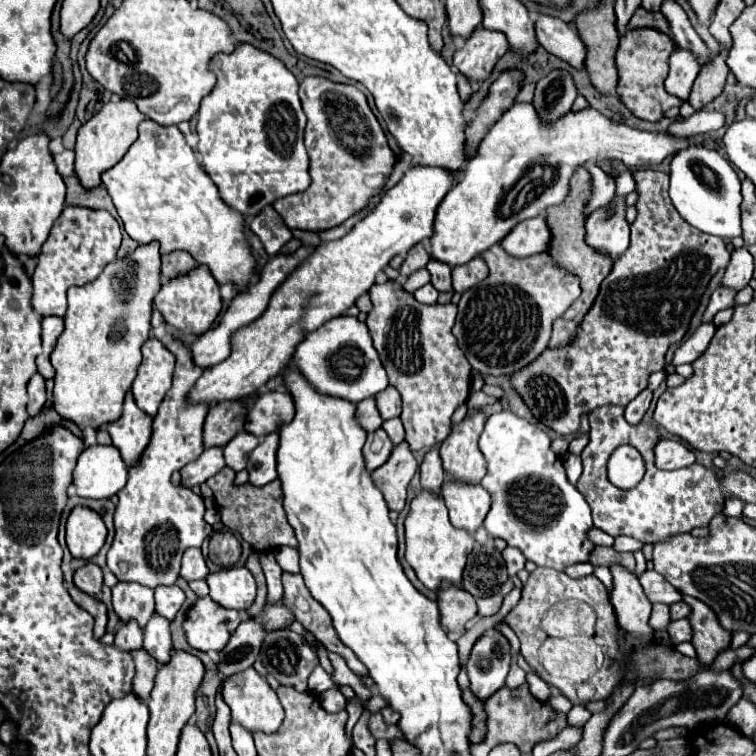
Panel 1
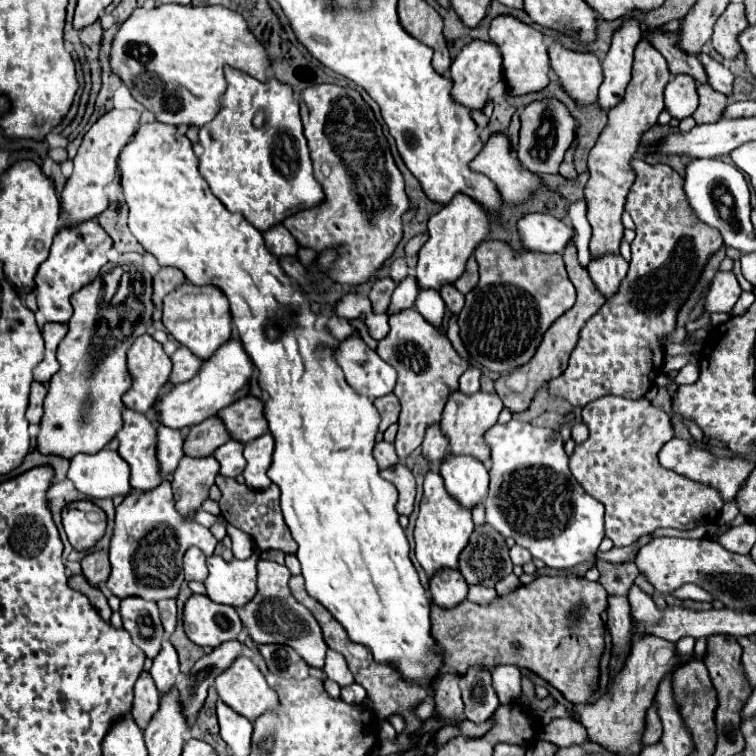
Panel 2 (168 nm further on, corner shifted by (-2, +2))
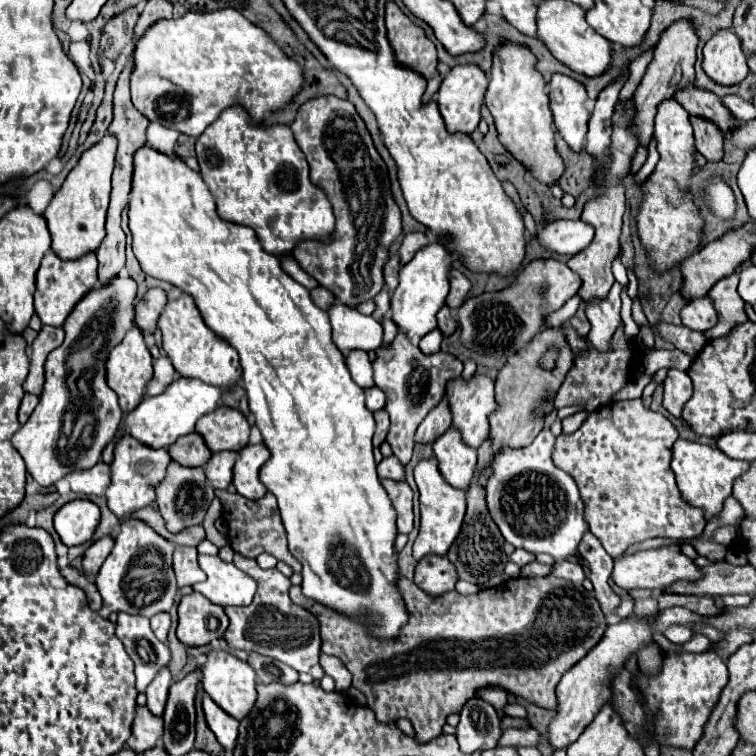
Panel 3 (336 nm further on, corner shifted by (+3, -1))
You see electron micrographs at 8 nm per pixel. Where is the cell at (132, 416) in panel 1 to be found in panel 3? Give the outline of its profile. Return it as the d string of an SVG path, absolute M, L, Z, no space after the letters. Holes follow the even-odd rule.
M123 436L121 440L117 440L115 460L111 464L111 484L107 486L105 496L109 510L119 518L119 522L127 520L135 510L145 508L155 500L155 486L159 484L159 480L165 478L169 462L171 458L163 448L153 450L131 436Z

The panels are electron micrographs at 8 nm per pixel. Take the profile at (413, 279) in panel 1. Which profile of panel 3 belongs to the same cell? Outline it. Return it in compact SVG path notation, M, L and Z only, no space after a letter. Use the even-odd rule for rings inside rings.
M385 316L385 320L383 320L383 328L385 328L385 338L383 338L383 344L381 344L381 346L385 348L385 346L389 346L389 344L393 342L393 338L397 336L397 326L395 326L395 322L393 322L391 318Z

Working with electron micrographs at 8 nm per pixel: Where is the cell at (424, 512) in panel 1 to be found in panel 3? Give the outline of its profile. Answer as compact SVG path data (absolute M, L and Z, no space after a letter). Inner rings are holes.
M429 458L429 460L421 460L415 466L415 482L419 488L419 502L421 502L421 528L413 544L415 560L421 560L427 554L445 556L455 536L459 534L465 516L465 492L459 488L451 488L451 484L443 480L437 464L439 462L435 458Z

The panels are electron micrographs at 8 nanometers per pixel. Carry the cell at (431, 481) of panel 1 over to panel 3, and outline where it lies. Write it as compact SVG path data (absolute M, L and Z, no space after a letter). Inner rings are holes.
M447 396L425 416L425 420L419 424L415 440L421 444L435 442L447 428L451 426L451 410L447 404Z

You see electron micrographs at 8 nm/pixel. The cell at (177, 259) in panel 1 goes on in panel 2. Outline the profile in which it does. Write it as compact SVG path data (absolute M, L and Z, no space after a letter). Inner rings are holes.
M162 267L154 275L154 295L152 295L152 301L156 305L160 305L164 295L168 295L176 285L182 285L182 283L186 283L186 277L180 273L180 269L176 269L176 267Z

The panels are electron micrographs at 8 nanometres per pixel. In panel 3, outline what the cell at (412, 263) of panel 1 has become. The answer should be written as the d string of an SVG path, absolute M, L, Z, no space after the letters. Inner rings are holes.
M411 232L411 234L407 234L405 240L403 240L403 244L401 244L401 264L411 262L413 256L421 248L425 248L427 244L429 244L429 240L427 240L427 236L423 232Z

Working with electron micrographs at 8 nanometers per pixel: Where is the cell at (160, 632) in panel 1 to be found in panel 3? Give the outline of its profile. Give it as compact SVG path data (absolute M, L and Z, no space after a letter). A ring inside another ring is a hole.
M163 668L157 678L149 684L147 688L147 708L155 714L155 716L161 716L163 714L163 708L165 708L165 700L167 700L167 694L169 694L169 686L171 686L171 674L169 674L169 668Z

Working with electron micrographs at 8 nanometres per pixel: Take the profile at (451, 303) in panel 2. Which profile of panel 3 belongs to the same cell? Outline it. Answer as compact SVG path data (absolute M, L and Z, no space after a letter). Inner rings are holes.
M447 306L439 310L437 322L439 322L439 330L441 330L443 336L451 336L455 332L455 328L457 328L457 322L451 316L451 308L447 308Z

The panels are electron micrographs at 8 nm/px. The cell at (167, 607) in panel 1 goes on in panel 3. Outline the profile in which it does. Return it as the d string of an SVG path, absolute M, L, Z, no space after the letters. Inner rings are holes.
M155 614L151 618L151 630L161 642L167 642L167 630L169 630L169 614Z

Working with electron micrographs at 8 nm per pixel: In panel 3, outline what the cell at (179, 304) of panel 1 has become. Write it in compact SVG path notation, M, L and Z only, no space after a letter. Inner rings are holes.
M181 294L181 298L165 304L165 310L159 318L159 330L163 334L163 350L171 358L173 368L183 378L199 378L205 384L231 390L241 378L241 364L235 348L217 338L203 322L193 298Z

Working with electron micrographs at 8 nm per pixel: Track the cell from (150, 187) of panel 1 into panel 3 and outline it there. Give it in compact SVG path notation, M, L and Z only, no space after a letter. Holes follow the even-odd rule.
M149 146L139 148L139 152L135 154L135 172L133 172L133 190L131 190L131 200L129 200L129 230L133 234L133 252L135 258L139 260L141 268L145 274L165 280L173 286L177 286L179 290L183 290L185 294L193 296L203 322L215 332L215 336L219 336L221 340L225 340L229 346L233 346L239 352L241 358L241 366L243 366L243 388L247 390L247 398L249 398L249 410L255 416L255 426L261 430L263 436L263 444L269 448L271 458L263 464L261 472L259 472L259 480L263 482L263 486L277 498L279 502L279 510L281 510L281 518L287 530L287 538L289 538L289 550L291 554L303 564L303 594L307 598L313 598L341 614L347 614L363 624L369 624L369 634L375 638L395 638L399 636L401 628L407 624L409 614L405 610L403 598L399 594L399 590L395 588L395 580L399 576L397 570L397 560L395 560L395 538L397 538L397 528L395 528L395 510L391 506L391 500L387 498L387 492L383 490L383 486L379 484L379 476L375 470L375 460L373 460L373 446L371 446L371 438L375 432L375 420L373 414L365 408L365 396L363 390L351 380L351 374L345 366L345 356L341 356L341 352L335 348L333 340L331 340L331 324L329 324L329 316L325 310L317 308L309 296L309 290L303 288L299 282L295 282L283 268L277 256L267 254L261 244L259 238L255 236L255 230L247 228L247 226L239 226L233 222L225 222L217 216L215 212L215 198L211 196L211 192L207 190L205 182L201 180L199 172L191 170L185 166L185 162L181 158L171 158L165 156L161 152L151 150Z

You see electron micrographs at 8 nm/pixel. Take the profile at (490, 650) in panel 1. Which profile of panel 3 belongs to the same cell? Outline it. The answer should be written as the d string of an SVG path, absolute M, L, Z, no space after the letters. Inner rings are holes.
M471 698L461 710L461 722L457 726L459 748L465 754L485 752L497 746L501 738L501 720L491 704Z

